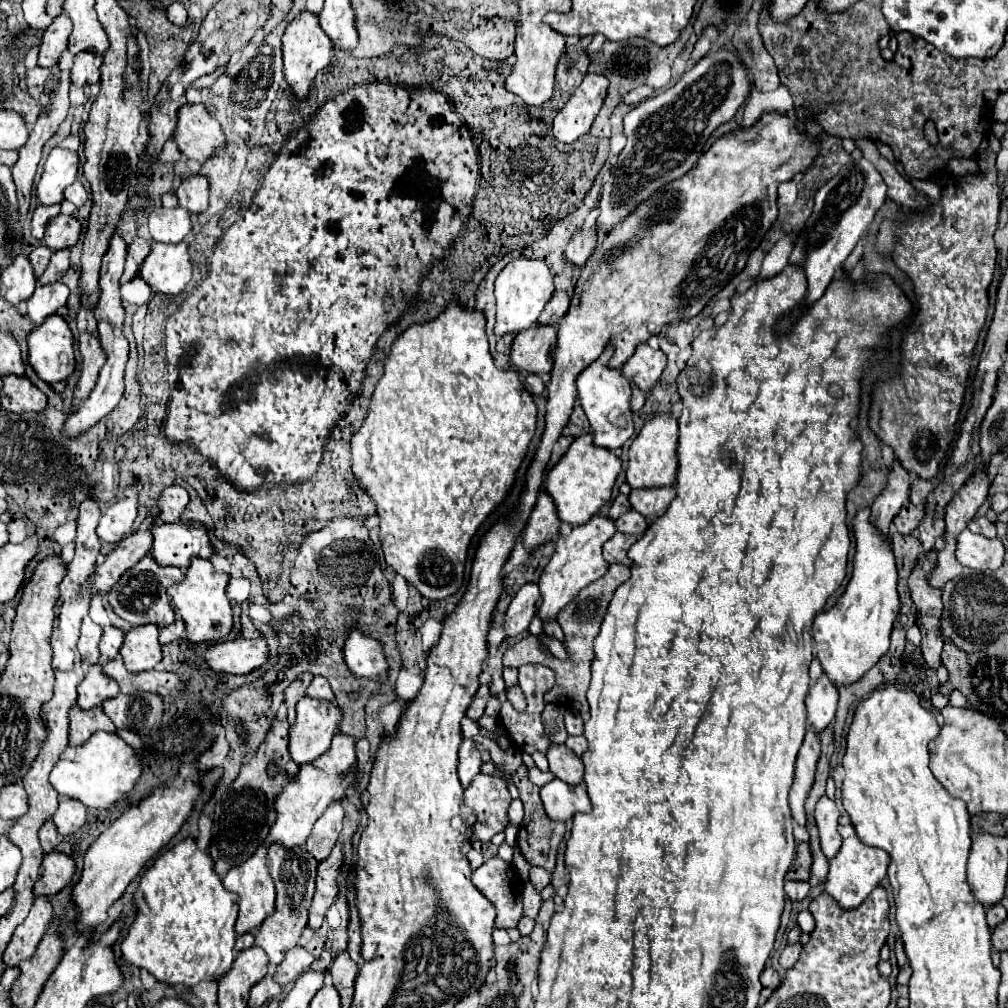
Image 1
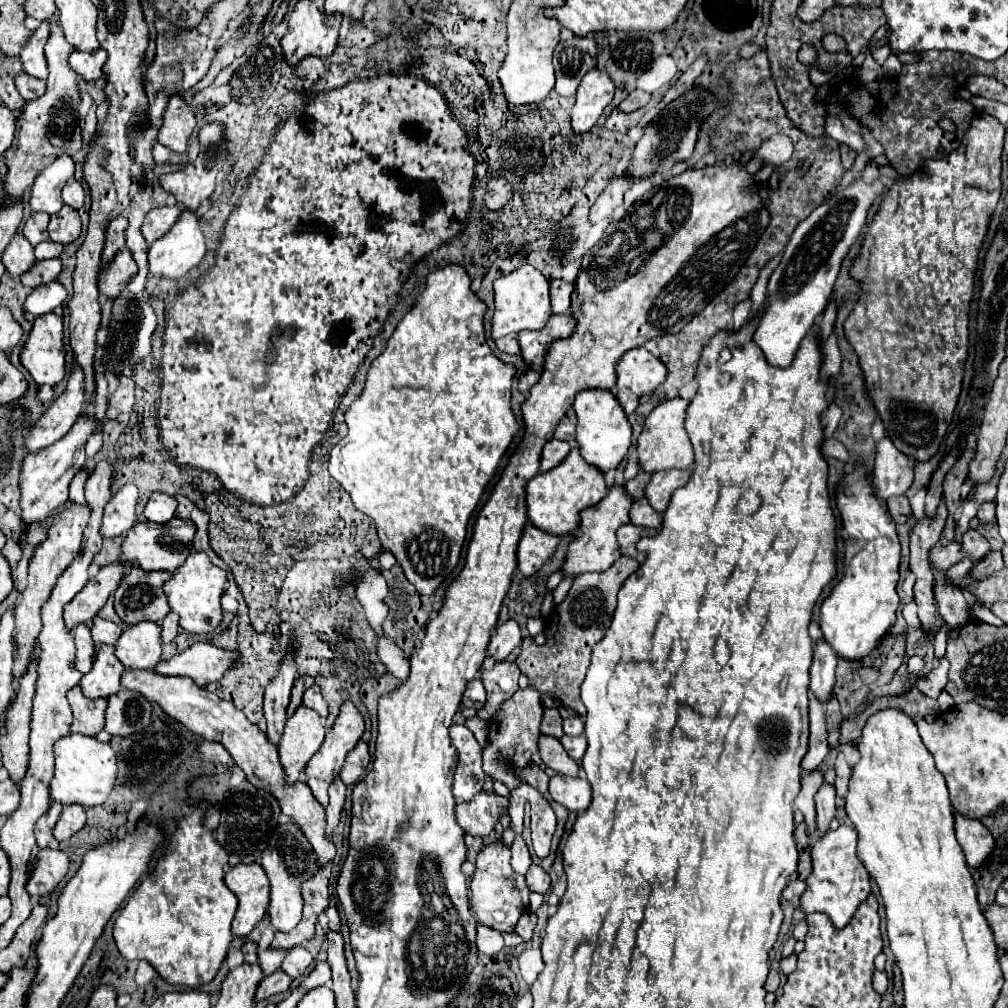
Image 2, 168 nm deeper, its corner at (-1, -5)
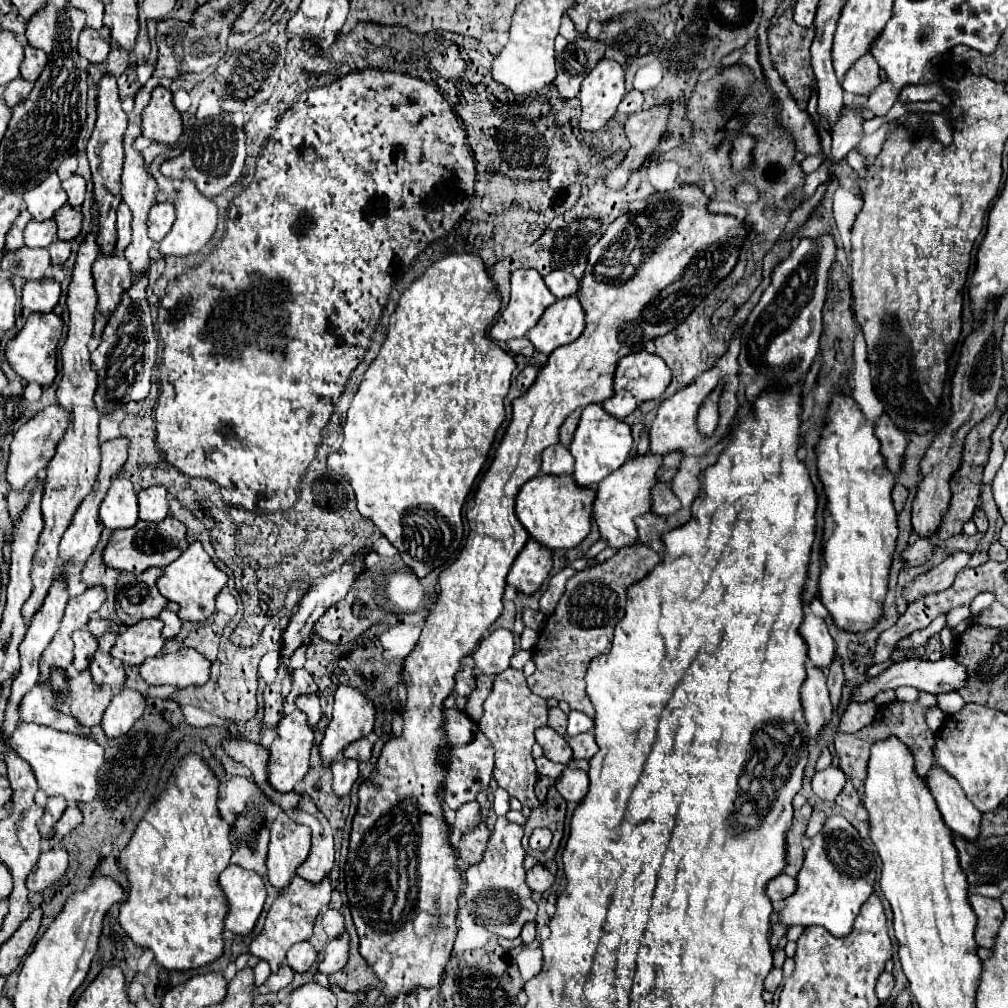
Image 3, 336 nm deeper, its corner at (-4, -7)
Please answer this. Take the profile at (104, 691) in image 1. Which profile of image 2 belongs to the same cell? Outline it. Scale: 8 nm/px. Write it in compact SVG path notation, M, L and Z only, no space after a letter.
M97 644L93 668L79 682L85 696L109 698L119 692L119 680L125 666L115 658L111 644Z

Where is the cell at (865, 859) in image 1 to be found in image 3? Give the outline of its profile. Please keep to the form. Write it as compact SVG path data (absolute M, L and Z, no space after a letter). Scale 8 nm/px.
M830 816L824 828L812 838L812 846L806 850L804 866L798 874L798 890L784 900L784 910L778 912L780 922L786 926L822 926L838 938L852 930L854 918L860 906L874 892L876 862L872 846L862 840L856 828L844 816Z

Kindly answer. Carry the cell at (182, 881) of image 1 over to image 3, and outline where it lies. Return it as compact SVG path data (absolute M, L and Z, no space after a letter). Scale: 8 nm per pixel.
M196 754L186 756L186 758L180 762L180 766L176 768L176 774L170 778L168 788L166 788L166 790L162 792L162 796L150 806L150 810L146 812L146 816L144 816L142 822L138 824L138 828L136 828L136 832L134 832L130 844L128 844L126 850L122 852L122 860L124 860L126 868L128 868L128 876L130 876L132 888L128 890L128 898L126 898L124 904L120 906L120 916L118 916L120 926L122 926L122 930L132 938L132 942L134 942L136 946L152 950L154 956L156 956L156 962L162 964L166 970L192 970L192 968L202 968L202 966L206 966L206 964L218 960L218 958L222 956L222 952L224 952L224 938L222 938L222 932L224 932L224 918L228 916L228 900L224 898L224 892L222 892L222 888L220 888L220 884L218 884L218 878L220 878L220 874L222 874L222 872L228 868L228 864L230 864L232 844L230 844L230 838L228 838L230 826L222 820L216 802L218 802L218 778L210 772L210 768L206 766L206 762L204 762L200 756L196 756Z

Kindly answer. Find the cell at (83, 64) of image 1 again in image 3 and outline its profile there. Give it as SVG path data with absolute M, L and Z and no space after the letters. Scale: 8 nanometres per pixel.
M104 26L100 30L84 28L78 42L78 54L90 64L100 64L110 52L110 30Z

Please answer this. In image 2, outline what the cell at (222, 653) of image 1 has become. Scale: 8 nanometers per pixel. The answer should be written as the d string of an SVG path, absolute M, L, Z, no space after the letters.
M197 642L169 660L161 660L153 670L163 676L187 676L197 686L205 686L219 680L237 656L237 652L217 648L209 642Z

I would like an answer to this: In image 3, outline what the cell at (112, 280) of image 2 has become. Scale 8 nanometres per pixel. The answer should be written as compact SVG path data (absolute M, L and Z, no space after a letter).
M98 256L92 266L92 276L98 292L98 312L110 316L120 302L120 294L132 286L132 268L124 256Z

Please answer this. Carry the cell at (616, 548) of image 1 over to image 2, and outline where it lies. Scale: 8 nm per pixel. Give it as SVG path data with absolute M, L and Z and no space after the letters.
M631 522L625 524L625 526L621 526L621 528L617 530L617 540L619 540L619 544L621 544L621 552L637 558L639 562L645 560L645 554L635 548L635 544L637 544L639 538L641 538L641 532L643 532L643 528L641 528L641 526L635 526L635 524L631 524Z

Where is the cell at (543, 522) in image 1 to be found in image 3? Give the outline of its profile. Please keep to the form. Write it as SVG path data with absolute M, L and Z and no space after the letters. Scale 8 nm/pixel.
M528 540L522 552L518 554L514 566L510 568L506 582L514 586L518 592L532 594L542 586L550 570L552 570L552 552L544 550L544 546L540 546L538 542Z

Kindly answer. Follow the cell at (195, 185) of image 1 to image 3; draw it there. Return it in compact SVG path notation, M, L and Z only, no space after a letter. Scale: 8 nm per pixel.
M220 112L218 116L210 116L210 118L196 122L188 134L184 154L174 160L164 162L160 170L166 178L192 180L196 184L196 188L200 190L200 194L204 194L206 198L214 198L220 192L224 192L226 188L230 188L240 178L242 168L244 168L244 160L246 160L244 142L246 142L246 136L242 130L238 130L232 124L230 114Z

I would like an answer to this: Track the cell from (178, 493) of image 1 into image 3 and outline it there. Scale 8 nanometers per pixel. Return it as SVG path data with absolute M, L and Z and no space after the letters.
M150 486L148 490L138 494L140 520L146 522L162 522L170 514L168 492L164 486Z

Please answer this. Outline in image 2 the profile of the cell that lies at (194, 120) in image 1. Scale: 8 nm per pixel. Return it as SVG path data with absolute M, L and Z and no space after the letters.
M179 94L169 96L169 104L163 114L163 126L159 128L157 140L173 152L185 154L185 146L195 128L193 110L179 98Z

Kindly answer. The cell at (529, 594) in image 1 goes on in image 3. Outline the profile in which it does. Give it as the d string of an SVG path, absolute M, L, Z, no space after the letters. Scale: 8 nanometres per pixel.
M494 630L488 638L484 638L474 650L472 658L478 664L482 674L500 674L510 666L510 658L514 656L514 634L512 630Z

